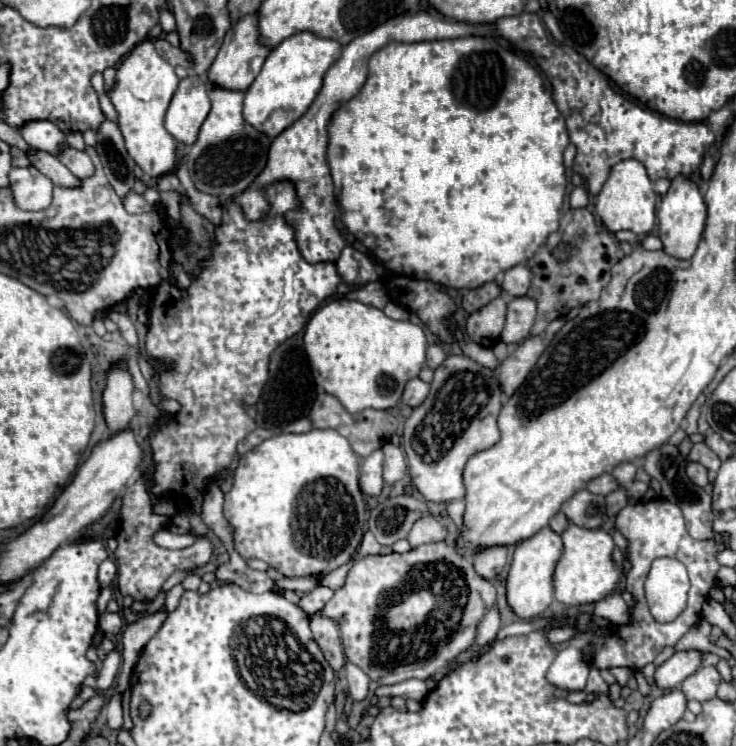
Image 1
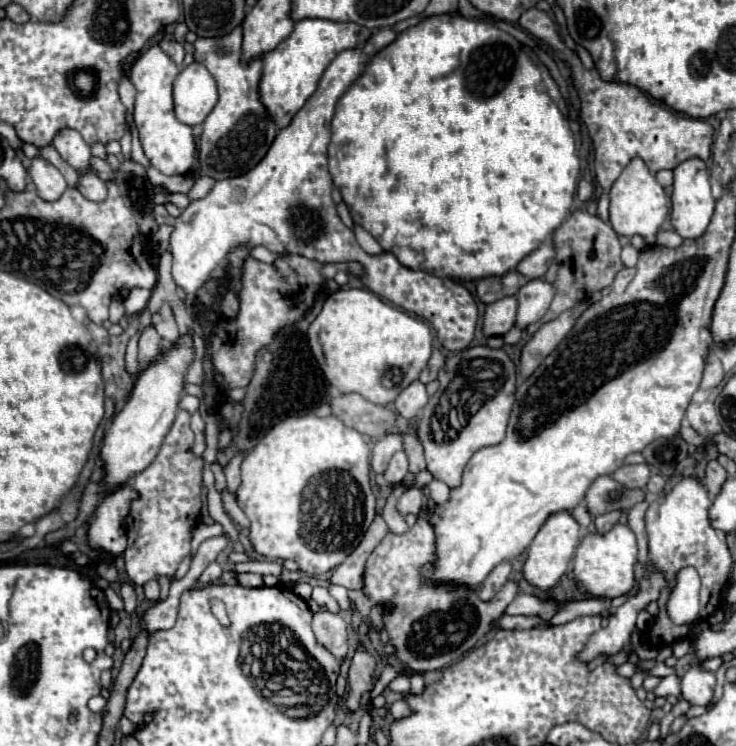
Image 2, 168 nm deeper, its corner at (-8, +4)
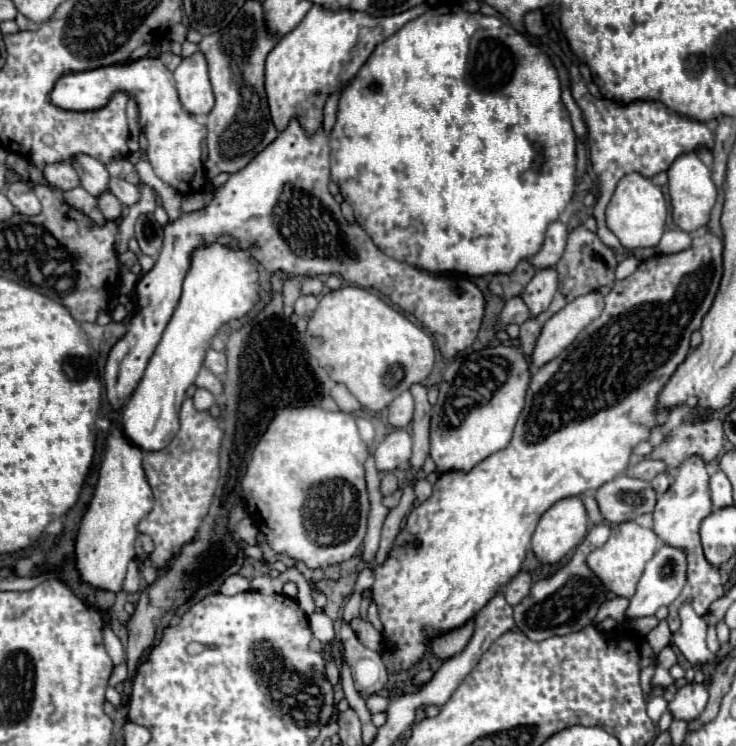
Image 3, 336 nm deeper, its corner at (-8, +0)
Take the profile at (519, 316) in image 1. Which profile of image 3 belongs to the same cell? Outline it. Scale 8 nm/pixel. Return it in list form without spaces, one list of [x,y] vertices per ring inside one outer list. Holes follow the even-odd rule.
[[[554,268],[536,270],[534,278],[528,282],[528,286],[522,292],[522,300],[530,310],[530,316],[538,316],[540,312],[548,310],[554,294],[558,290],[558,276]]]

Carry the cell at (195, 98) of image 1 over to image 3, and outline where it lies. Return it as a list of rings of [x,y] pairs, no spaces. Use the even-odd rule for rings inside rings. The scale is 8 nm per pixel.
[[[202,52],[184,58],[174,70],[180,102],[188,114],[208,114],[214,106],[214,94]]]

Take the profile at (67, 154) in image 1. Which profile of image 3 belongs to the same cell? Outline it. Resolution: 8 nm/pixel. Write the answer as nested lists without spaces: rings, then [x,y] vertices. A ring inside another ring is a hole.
[[[110,178],[110,184],[108,184],[108,190],[124,204],[124,206],[132,206],[138,202],[140,194],[138,194],[138,188],[122,178]]]

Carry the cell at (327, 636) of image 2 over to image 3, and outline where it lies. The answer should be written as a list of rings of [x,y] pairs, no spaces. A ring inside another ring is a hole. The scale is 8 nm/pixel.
[[[314,612],[308,616],[310,622],[310,630],[312,634],[322,642],[322,644],[330,644],[336,640],[336,626],[332,622],[332,618],[328,618],[324,612]]]

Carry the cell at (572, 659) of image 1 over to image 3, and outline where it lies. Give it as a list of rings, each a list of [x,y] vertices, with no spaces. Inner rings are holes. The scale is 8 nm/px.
[[[662,544],[658,548],[658,552],[654,554],[654,558],[646,564],[646,570],[636,586],[636,594],[630,598],[630,606],[626,610],[626,620],[654,616],[654,612],[660,606],[668,606],[678,598],[684,584],[686,584],[686,556],[684,556],[684,552],[678,552],[678,548],[670,548],[670,546]]]

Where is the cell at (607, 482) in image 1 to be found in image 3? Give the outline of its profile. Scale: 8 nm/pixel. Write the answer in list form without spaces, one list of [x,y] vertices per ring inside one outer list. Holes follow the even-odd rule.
[[[644,458],[644,460],[638,462],[636,466],[628,468],[626,474],[632,476],[632,478],[640,478],[640,480],[650,482],[656,474],[664,472],[664,468],[666,468],[666,464],[662,464],[662,462],[658,462],[658,460],[648,460],[648,458]]]

